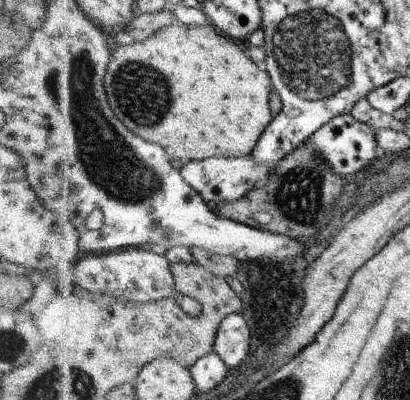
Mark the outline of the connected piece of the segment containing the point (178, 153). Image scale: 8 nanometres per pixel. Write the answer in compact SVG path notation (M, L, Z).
M209 22L203 27L189 27L187 24L176 23L171 27L164 27L161 31L154 33L149 39L142 42L135 41L134 44L128 46L119 46L114 49L113 59L110 63L108 78L106 79L106 87L108 88L109 101L112 103L113 109L117 115L121 115L121 121L131 127L133 131L137 131L137 135L149 139L149 141L157 141L161 143L173 158L181 159L183 163L195 160L205 160L209 158L242 158L251 156L256 150L257 145L261 141L261 137L268 130L269 125L276 118L272 110L272 93L275 90L273 78L267 69L264 69L248 54L246 49L241 49L241 45L223 34L217 29L216 25Z

